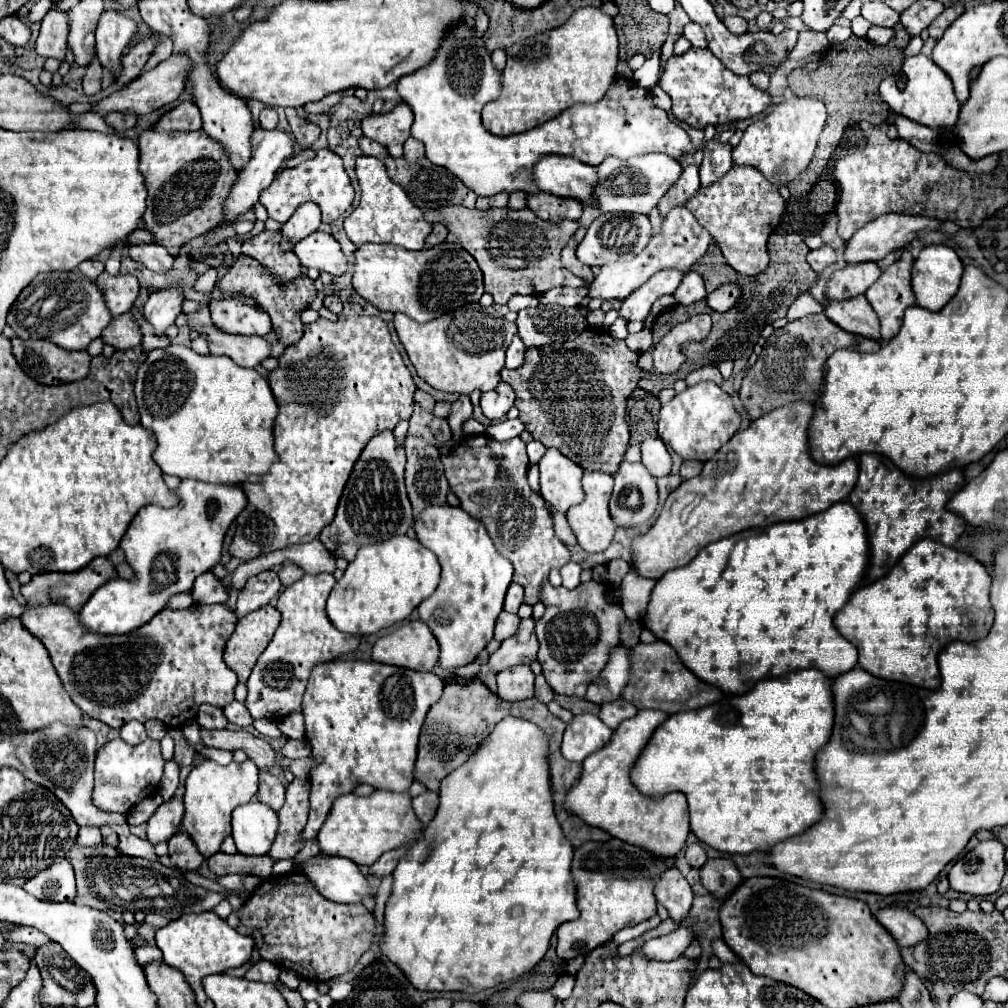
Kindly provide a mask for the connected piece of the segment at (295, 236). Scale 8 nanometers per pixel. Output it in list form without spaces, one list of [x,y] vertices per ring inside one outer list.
[[[305,201],[303,205],[299,205],[295,209],[291,219],[287,223],[283,223],[281,233],[283,233],[283,239],[293,245],[293,243],[301,241],[303,237],[311,235],[313,231],[317,231],[319,225],[321,225],[319,205],[313,203],[313,201]]]

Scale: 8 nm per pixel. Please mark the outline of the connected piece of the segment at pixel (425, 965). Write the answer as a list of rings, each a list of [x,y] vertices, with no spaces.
[[[505,717],[495,725],[491,735],[485,737],[477,749],[471,751],[469,759],[453,769],[439,787],[439,807],[435,817],[429,821],[429,825],[421,831],[421,837],[411,845],[407,855],[399,861],[399,865],[393,871],[393,893],[385,907],[385,929],[381,939],[381,951],[399,965],[409,981],[417,989],[427,991],[465,991],[465,993],[477,993],[487,987],[495,987],[499,983],[505,983],[509,979],[515,979],[527,971],[531,971],[549,949],[549,939],[555,933],[555,929],[565,923],[579,917],[577,907],[577,885],[571,875],[571,863],[573,863],[573,845],[565,837],[561,823],[555,815],[555,803],[553,803],[553,791],[551,791],[551,773],[549,773],[549,739],[547,735],[531,721],[517,719],[517,717]]]

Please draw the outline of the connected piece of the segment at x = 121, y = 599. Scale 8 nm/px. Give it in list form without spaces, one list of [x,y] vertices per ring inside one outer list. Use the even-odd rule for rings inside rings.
[[[181,479],[175,495],[179,497],[175,507],[143,507],[131,521],[121,541],[121,549],[125,551],[127,563],[137,569],[137,579],[107,581],[91,595],[91,599],[77,613],[79,623],[89,633],[123,635],[135,631],[151,621],[153,615],[165,607],[171,595],[191,591],[195,577],[219,563],[223,537],[233,519],[247,505],[243,489],[239,489],[239,485]],[[163,553],[171,553],[173,557],[159,559]]]

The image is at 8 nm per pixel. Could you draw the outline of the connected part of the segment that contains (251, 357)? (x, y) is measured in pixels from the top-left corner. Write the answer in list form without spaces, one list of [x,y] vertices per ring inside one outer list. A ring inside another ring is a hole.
[[[209,327],[203,333],[209,341],[209,353],[227,355],[241,367],[257,367],[271,357],[271,343],[265,337],[229,335],[217,327]]]

